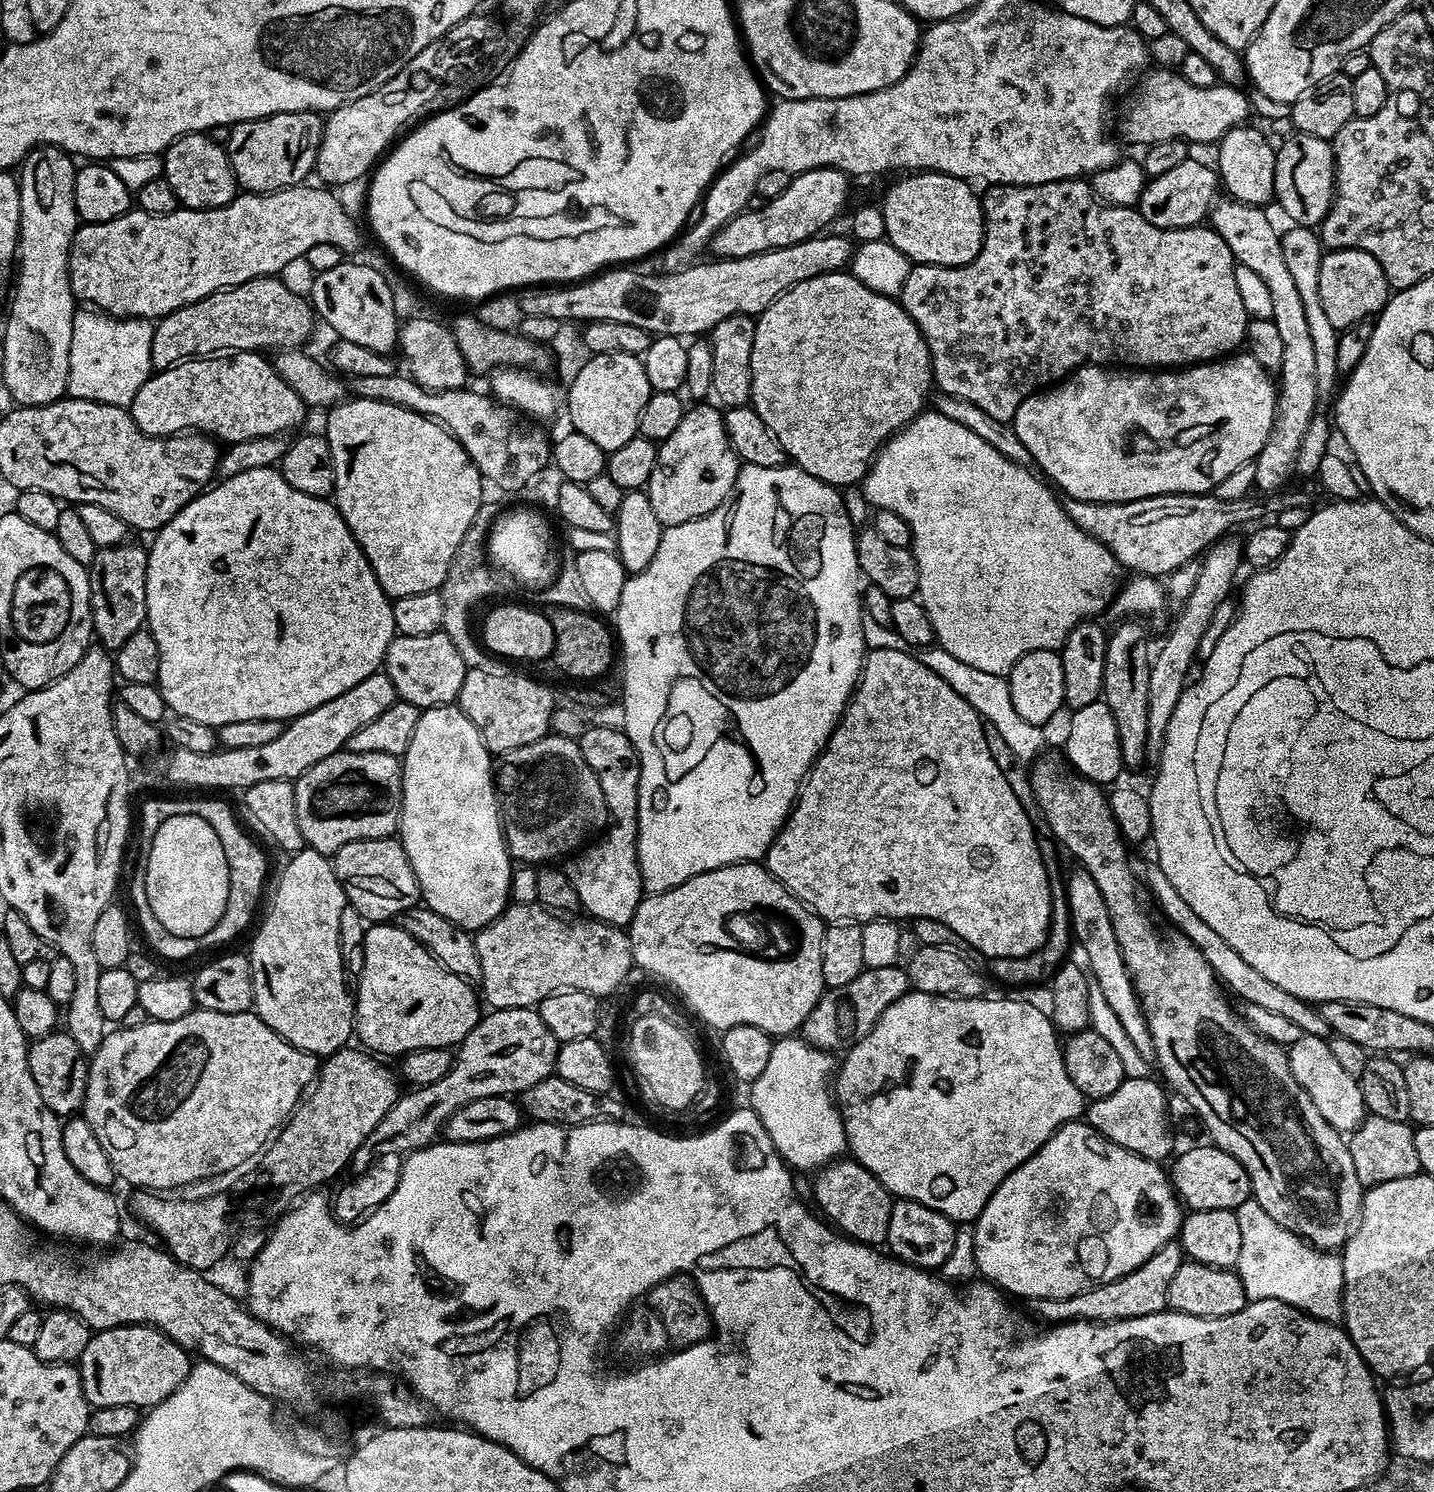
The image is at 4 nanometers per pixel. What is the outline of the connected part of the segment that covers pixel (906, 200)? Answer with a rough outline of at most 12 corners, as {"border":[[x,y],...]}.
{"border":[[920,170],[892,184],[886,238],[912,264],[980,252],[973,185]]}

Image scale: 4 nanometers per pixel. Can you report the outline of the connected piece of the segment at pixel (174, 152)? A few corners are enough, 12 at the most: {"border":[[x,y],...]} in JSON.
{"border":[[177,136],[164,175],[186,208],[221,208],[238,195],[223,144]]}

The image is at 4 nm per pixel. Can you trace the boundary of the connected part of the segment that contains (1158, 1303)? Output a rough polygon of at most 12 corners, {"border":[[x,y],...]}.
{"border":[[1179,1239],[1138,1270],[1065,1300],[1037,1300],[1049,1325],[1168,1308]]}

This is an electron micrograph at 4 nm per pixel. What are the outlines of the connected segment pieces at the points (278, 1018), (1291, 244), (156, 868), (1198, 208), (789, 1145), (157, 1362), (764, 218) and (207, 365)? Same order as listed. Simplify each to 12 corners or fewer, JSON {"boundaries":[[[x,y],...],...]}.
{"boundaries":[[[305,846],[252,940],[254,1011],[301,1052],[353,1039],[365,925]],[[1311,228],[1280,237],[1298,286],[1320,396],[1337,387],[1338,330],[1318,298],[1322,245]],[[166,818],[147,845],[154,918],[195,941],[222,918],[228,867],[212,824]],[[1189,158],[1151,177],[1138,210],[1150,226],[1203,225],[1218,172]],[[773,1043],[750,1107],[789,1169],[846,1152],[834,1060]],[[149,1324],[99,1329],[78,1367],[92,1408],[160,1404],[190,1353]],[[841,168],[793,175],[762,210],[719,228],[711,255],[773,252],[821,235],[843,210]],[[258,352],[181,360],[134,394],[148,436],[279,437],[306,405]]]}

